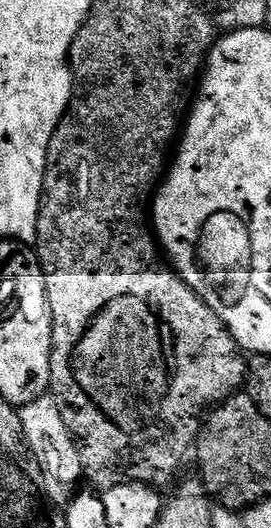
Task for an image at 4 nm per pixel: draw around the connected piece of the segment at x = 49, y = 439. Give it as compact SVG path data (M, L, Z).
M46 393L37 400L18 409L23 423L23 430L29 438L37 438L37 454L35 455L42 468L42 484L46 499L66 507L71 504L82 483L84 468L82 458L78 452L73 436L67 430L66 422L62 418L61 406L57 397Z

